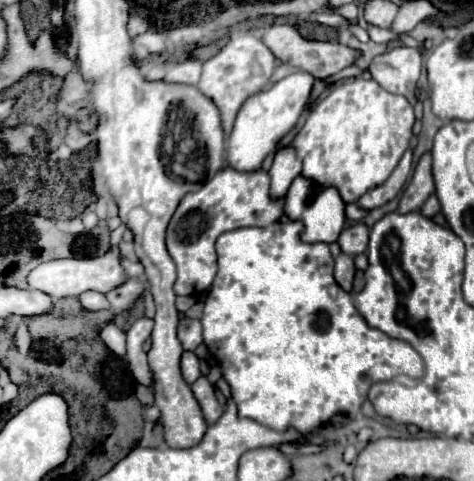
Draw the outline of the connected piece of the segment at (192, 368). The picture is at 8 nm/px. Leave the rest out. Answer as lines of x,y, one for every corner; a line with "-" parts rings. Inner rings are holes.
182,352
182,358
180,358
180,370
182,370
182,376
188,384
192,384
194,380
200,378
200,360
196,358
194,352

